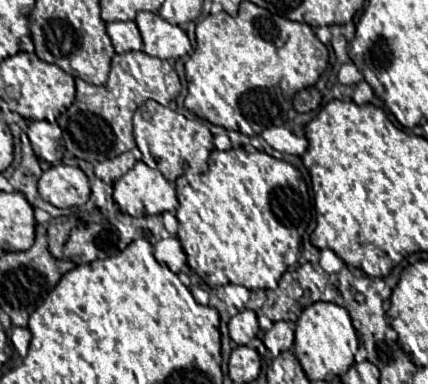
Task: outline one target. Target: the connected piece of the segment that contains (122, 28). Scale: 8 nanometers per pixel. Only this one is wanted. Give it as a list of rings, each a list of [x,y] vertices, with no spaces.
[[[117,21],[107,23],[107,33],[113,41],[115,53],[127,53],[127,51],[139,51],[143,47],[141,33],[135,25],[135,21]]]

